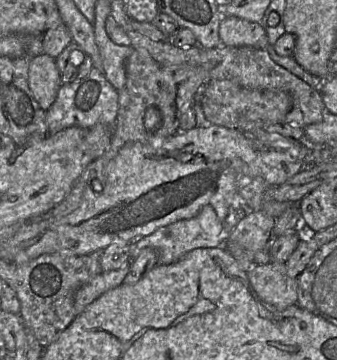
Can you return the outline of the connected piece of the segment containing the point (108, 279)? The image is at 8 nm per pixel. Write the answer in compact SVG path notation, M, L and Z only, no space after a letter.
M132 260L124 264L121 268L111 271L102 271L88 283L80 287L74 298L74 313L81 314L84 309L100 297L103 293L111 290L123 283L124 277L130 270Z

